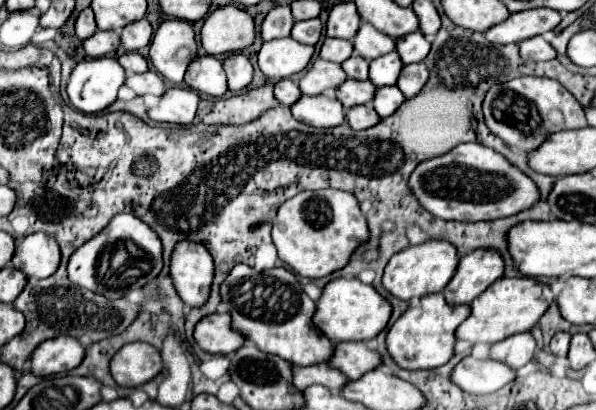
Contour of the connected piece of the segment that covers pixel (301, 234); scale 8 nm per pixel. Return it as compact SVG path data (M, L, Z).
M332 188L306 190L278 208L272 226L272 240L282 262L286 262L296 274L316 280L346 266L356 246L368 240L366 218L350 192Z

